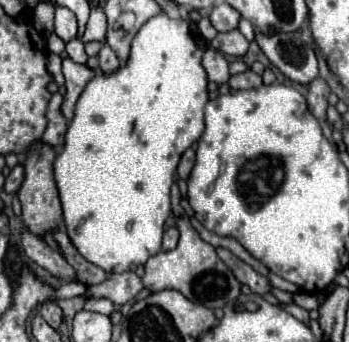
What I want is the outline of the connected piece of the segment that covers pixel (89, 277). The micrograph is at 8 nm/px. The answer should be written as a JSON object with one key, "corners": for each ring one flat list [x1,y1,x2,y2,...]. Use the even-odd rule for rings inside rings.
{"corners":[[55,229,53,231,53,239,59,243,61,255,65,257,65,261,75,269,75,281,81,281,85,285,99,285,99,283,103,283,103,281,109,279,107,271,103,271,97,265,85,261,77,253,77,249,71,245,71,241,69,241,69,237,67,237,67,233,63,229]]}

